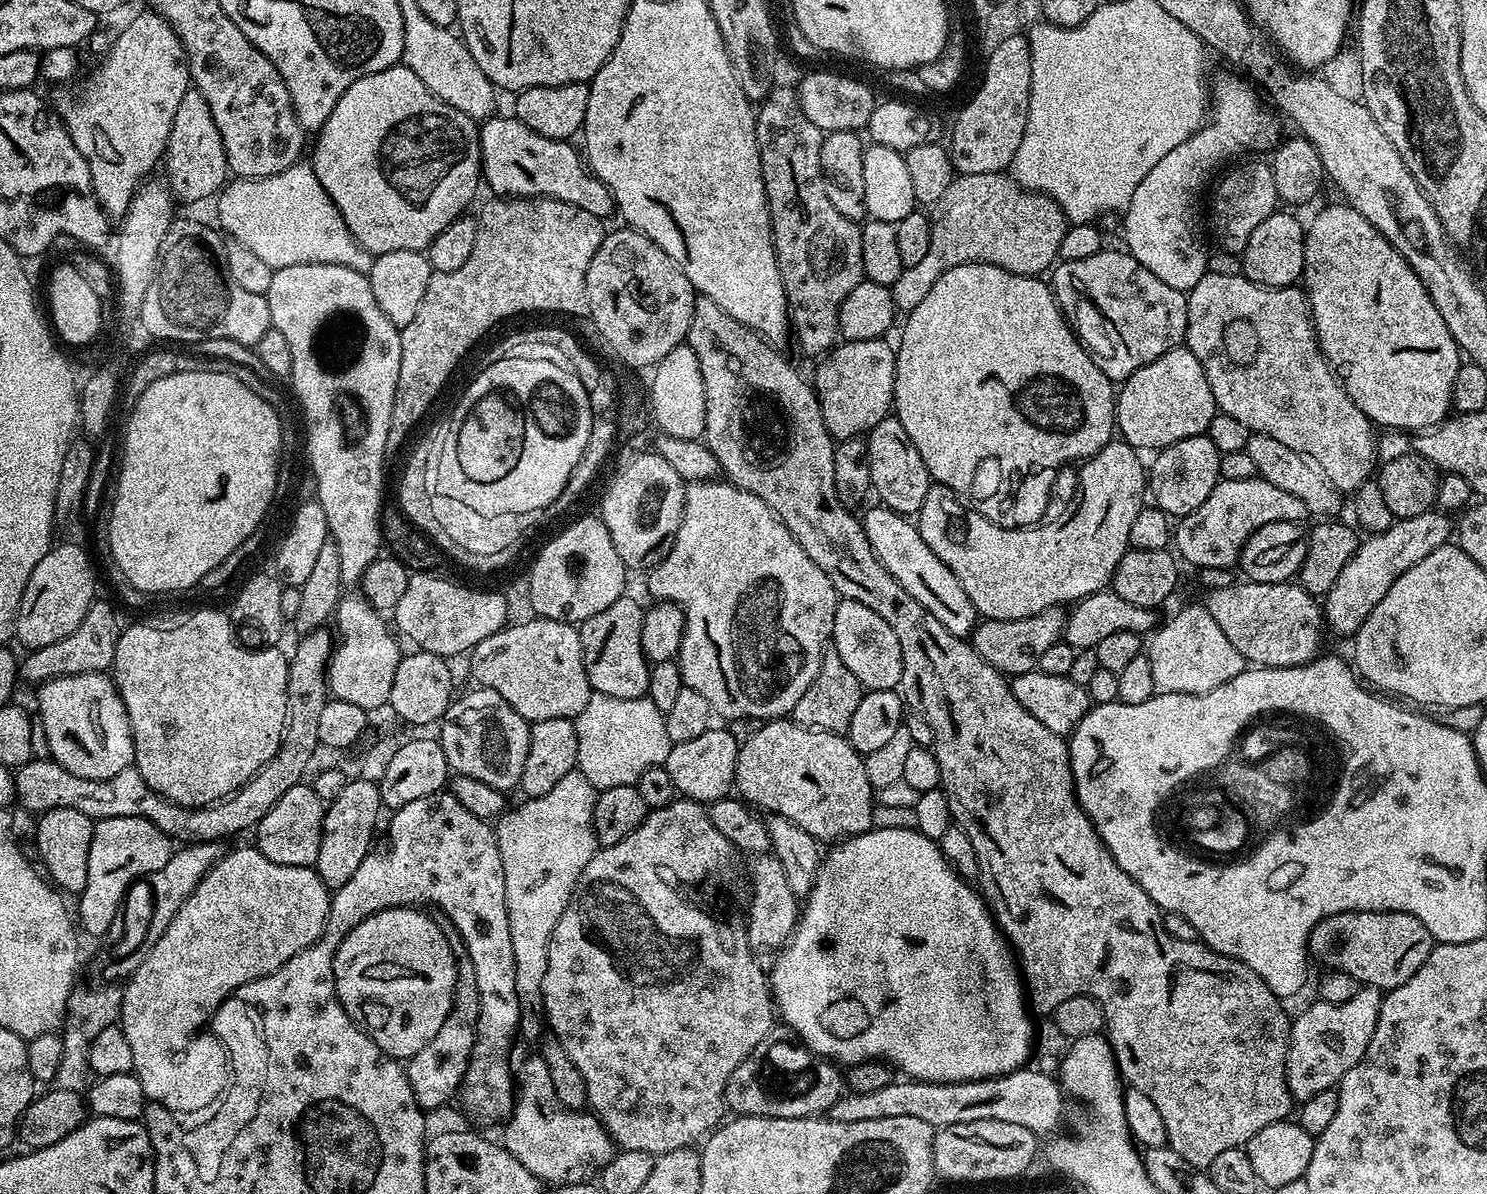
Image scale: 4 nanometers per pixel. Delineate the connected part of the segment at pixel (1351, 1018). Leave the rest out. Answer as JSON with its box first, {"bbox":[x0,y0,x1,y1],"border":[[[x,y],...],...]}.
{"bbox":[1288,986,1382,1102],"border":[[[1362,986],[1350,1002],[1335,1004],[1317,999],[1300,1017],[1292,1020],[1292,1033],[1288,1039],[1288,1088],[1293,1097],[1303,1102],[1314,1098],[1327,1088],[1336,1088],[1340,1080],[1366,1054],[1366,1046],[1370,1046],[1370,1038],[1374,1038],[1374,1026],[1378,1022],[1382,992],[1379,988]]]}

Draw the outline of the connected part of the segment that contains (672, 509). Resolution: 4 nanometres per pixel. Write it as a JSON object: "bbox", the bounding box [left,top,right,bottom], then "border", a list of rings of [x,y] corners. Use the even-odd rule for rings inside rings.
{"bbox":[598,450,686,570],"border":[[[654,450],[641,451],[634,462],[617,472],[600,500],[598,515],[606,530],[610,530],[610,542],[614,542],[614,550],[618,550],[625,569],[651,570],[664,561],[676,538],[684,513],[686,482],[678,470]]]}

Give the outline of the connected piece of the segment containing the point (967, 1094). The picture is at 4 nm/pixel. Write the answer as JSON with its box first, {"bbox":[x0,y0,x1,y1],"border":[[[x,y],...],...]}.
{"bbox":[826,1066,1066,1134],"border":[[[1025,1066],[1004,1076],[991,1076],[985,1080],[966,1082],[930,1082],[911,1078],[893,1079],[890,1086],[874,1090],[871,1094],[848,1092],[840,1096],[826,1113],[827,1119],[838,1122],[870,1122],[870,1118],[918,1118],[939,1130],[956,1126],[958,1122],[997,1120],[1015,1122],[1026,1130],[1043,1134],[1055,1133],[1064,1116],[1066,1092],[1055,1075],[1047,1076],[1033,1066]]]}

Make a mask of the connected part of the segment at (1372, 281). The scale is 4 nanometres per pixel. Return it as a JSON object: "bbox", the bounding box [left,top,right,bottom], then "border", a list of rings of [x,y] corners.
{"bbox":[1302,202,1462,434],"border":[[[1347,202],[1332,204],[1329,208],[1324,208],[1312,220],[1312,225],[1307,225],[1304,233],[1304,274],[1302,277],[1302,287],[1308,298],[1308,310],[1312,314],[1312,329],[1316,331],[1316,340],[1320,343],[1320,353],[1328,360],[1328,365],[1335,372],[1337,380],[1346,390],[1346,394],[1366,414],[1366,418],[1371,420],[1373,425],[1384,428],[1401,428],[1404,432],[1419,434],[1427,429],[1448,419],[1452,408],[1452,391],[1454,390],[1454,378],[1458,378],[1458,370],[1462,363],[1462,353],[1454,342],[1450,330],[1446,330],[1446,322],[1442,322],[1442,314],[1434,307],[1434,302],[1430,302],[1430,294],[1426,294],[1426,286],[1418,279],[1418,274],[1410,270],[1406,258],[1390,246],[1390,242],[1358,210],[1354,210]]]}

